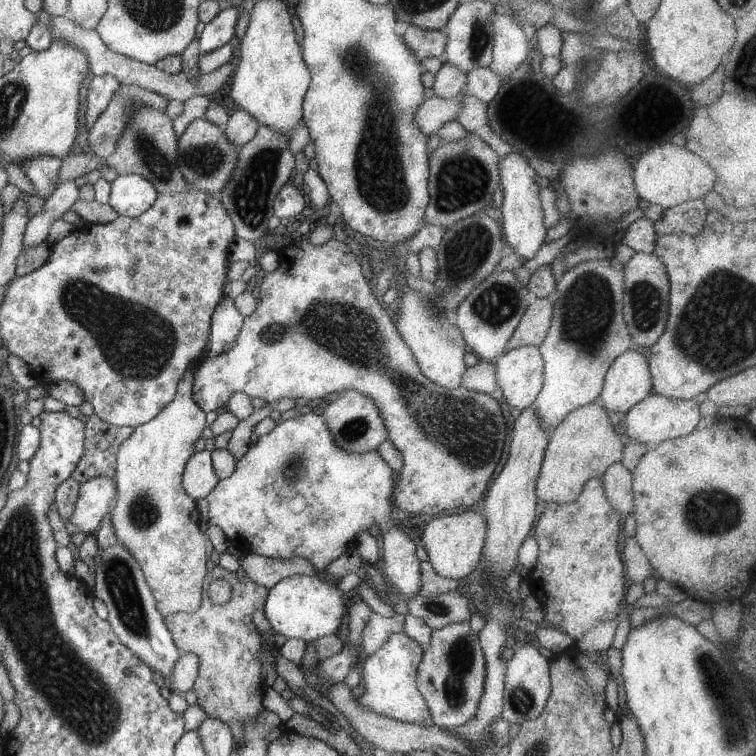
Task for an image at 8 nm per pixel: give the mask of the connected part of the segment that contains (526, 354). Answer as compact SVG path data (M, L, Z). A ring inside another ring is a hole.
M538 347L513 348L495 360L494 366L497 386L509 407L519 413L530 407L544 383L543 359Z

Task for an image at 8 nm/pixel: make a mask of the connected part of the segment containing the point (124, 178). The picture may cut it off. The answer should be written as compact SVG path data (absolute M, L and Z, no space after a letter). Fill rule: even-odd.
M135 174L118 175L110 183L108 206L123 217L143 214L157 198L154 187L145 178Z

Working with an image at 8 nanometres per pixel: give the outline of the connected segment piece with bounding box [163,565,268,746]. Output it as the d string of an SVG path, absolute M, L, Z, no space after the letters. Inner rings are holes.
M210 565L205 578L203 578L201 589L201 603L195 612L183 613L177 612L163 617L171 640L180 651L180 653L193 654L197 658L198 670L192 690L196 696L196 704L205 712L205 716L221 720L227 724L231 732L234 744L239 746L243 740L243 724L247 720L253 720L262 708L262 695L265 690L261 685L261 658L259 655L261 638L258 631L253 626L252 615L257 608L263 607L263 602L267 597L268 590L259 584L255 584L253 580L249 580L246 576L237 578L235 572L229 572L219 565ZM223 578L231 588L231 598L229 602L224 604L213 604L207 595L207 586L217 580Z

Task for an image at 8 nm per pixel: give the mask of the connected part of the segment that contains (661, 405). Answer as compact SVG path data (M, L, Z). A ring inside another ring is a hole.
M649 393L643 400L634 404L625 413L625 430L627 436L633 441L654 447L665 439L688 435L696 428L700 419L698 405L692 399L670 399L663 395Z

